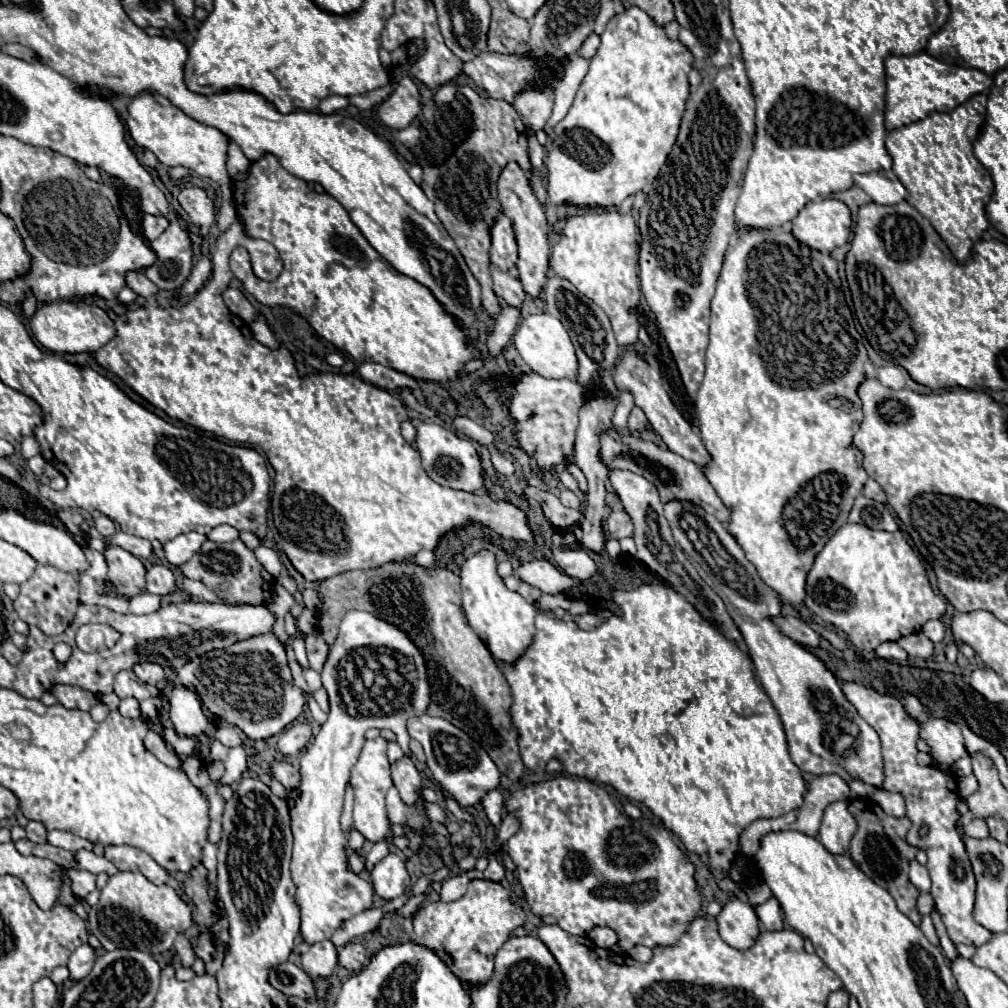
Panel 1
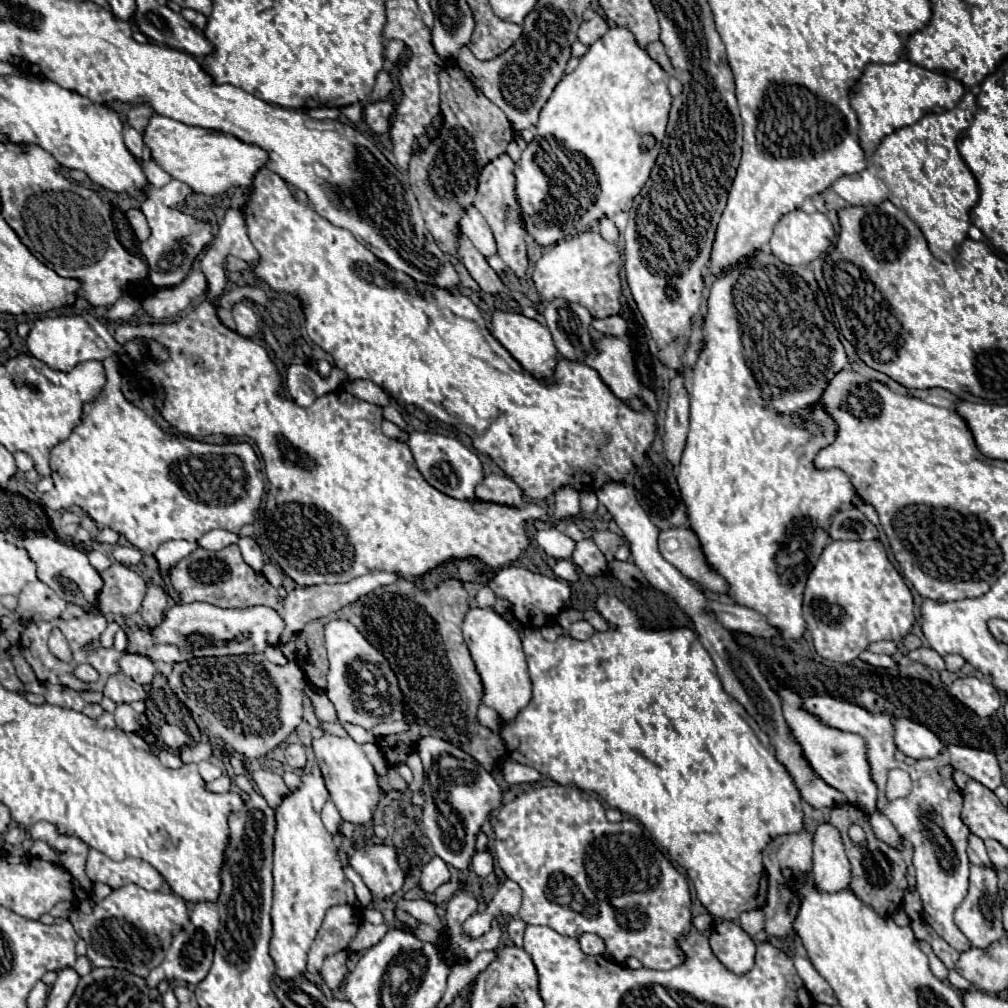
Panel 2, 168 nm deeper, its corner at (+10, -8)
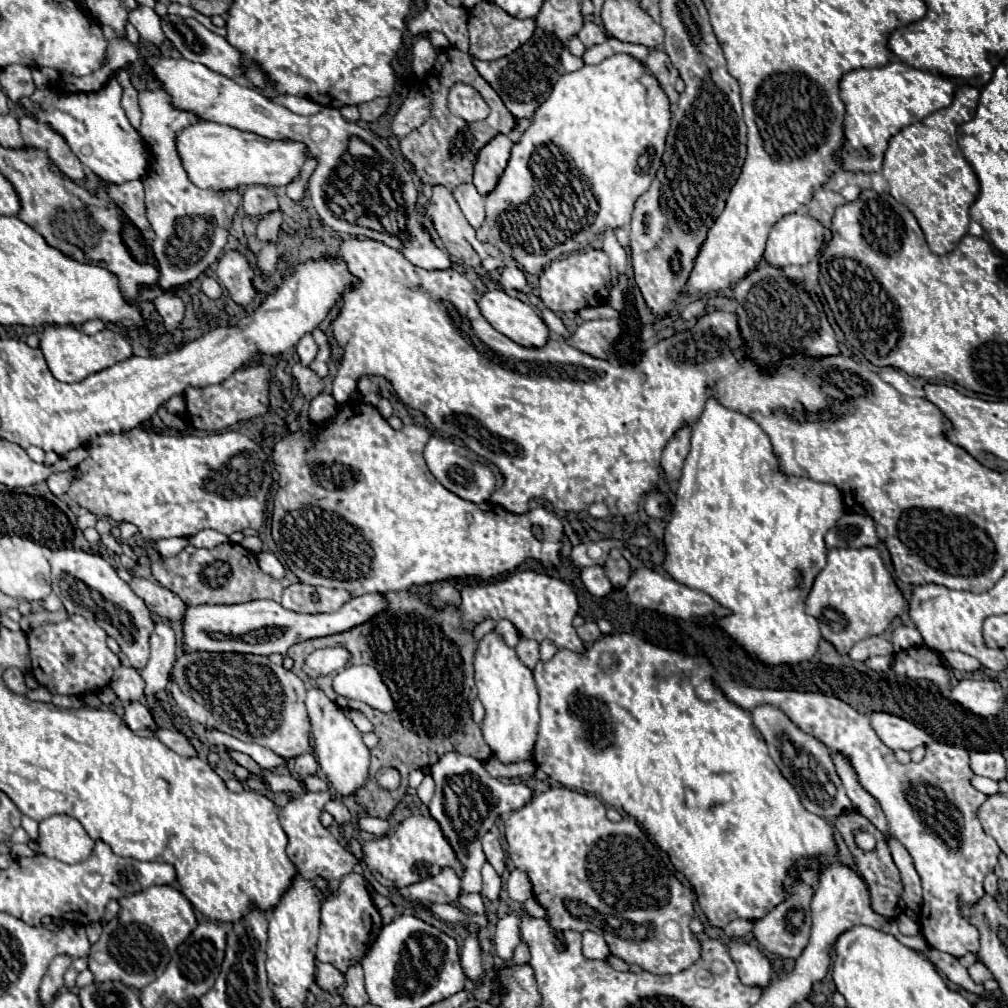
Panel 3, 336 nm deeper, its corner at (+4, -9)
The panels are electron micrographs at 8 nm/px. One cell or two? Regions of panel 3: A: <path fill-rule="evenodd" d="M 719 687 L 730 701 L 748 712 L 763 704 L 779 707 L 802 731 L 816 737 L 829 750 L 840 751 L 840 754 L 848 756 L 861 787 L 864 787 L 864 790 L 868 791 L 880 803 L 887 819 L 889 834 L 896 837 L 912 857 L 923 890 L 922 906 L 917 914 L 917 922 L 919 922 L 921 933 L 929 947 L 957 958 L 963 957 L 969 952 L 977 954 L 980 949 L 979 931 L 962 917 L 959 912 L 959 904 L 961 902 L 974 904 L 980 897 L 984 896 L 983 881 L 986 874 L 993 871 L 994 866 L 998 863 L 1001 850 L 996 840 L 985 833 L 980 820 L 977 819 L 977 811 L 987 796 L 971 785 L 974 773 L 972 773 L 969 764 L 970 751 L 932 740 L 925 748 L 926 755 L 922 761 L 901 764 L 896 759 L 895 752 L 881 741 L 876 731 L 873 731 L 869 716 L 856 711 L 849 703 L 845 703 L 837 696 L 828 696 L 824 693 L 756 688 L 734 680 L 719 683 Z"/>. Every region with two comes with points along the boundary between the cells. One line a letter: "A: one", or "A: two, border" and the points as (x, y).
A: one

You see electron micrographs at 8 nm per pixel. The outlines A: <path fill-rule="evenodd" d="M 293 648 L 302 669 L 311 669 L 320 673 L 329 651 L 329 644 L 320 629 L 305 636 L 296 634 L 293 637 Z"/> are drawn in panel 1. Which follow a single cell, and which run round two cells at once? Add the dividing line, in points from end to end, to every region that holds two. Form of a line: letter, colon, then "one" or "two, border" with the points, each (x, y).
A: two, border (304, 636), (304, 649), (309, 668)

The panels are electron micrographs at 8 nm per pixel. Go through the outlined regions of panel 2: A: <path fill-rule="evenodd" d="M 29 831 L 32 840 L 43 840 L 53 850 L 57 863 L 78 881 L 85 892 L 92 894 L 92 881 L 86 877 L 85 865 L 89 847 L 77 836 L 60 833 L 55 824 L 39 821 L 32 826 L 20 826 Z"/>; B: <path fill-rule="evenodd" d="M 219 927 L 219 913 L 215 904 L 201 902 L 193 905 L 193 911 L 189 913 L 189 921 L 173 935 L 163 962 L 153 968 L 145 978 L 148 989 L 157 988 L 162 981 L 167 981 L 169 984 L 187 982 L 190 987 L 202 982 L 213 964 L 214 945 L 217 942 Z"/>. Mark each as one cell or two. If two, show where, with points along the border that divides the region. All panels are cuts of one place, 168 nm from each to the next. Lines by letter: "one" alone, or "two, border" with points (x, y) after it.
A: one
B: one

